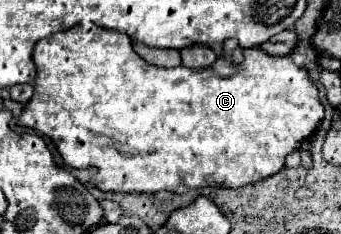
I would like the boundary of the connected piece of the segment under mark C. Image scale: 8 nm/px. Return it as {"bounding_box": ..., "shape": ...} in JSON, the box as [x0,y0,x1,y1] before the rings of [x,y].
{"bounding_box":[19,23,323,193],"shape":[[[83,23],[83,25],[75,25],[67,31],[61,31],[53,37],[41,39],[41,43],[35,45],[35,53],[33,53],[33,61],[37,65],[37,79],[35,79],[35,93],[31,97],[31,101],[25,105],[23,115],[19,117],[19,125],[37,131],[39,135],[49,137],[57,151],[61,153],[61,159],[67,167],[71,169],[91,169],[91,185],[97,187],[99,191],[113,191],[113,193],[157,193],[157,191],[177,191],[179,187],[207,187],[207,185],[223,185],[223,187],[241,187],[247,183],[255,183],[261,179],[267,179],[271,175],[275,175],[279,169],[285,167],[285,157],[299,149],[301,143],[311,137],[311,133],[317,129],[317,125],[323,119],[323,105],[319,101],[319,93],[315,83],[309,81],[307,73],[303,67],[295,65],[291,55],[285,57],[271,57],[267,53],[263,53],[261,49],[245,49],[243,51],[243,63],[233,63],[231,55],[237,49],[235,41],[225,41],[223,43],[223,51],[221,55],[215,59],[215,63],[207,69],[187,69],[183,65],[175,67],[175,69],[163,69],[163,67],[155,67],[149,65],[147,61],[143,61],[135,49],[131,39],[121,33],[121,31],[113,31],[113,29],[105,29],[105,27],[97,27],[93,23]]]}

